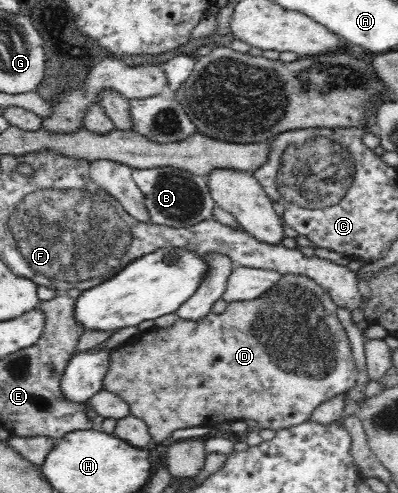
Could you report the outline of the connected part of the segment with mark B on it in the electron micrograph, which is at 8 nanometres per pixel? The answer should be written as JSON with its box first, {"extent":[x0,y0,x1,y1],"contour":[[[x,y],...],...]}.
{"extent":[133,167,216,228],"contour":[[[174,167],[133,169],[133,179],[144,196],[144,206],[154,224],[173,228],[190,227],[192,224],[212,219],[212,209],[216,207],[210,195],[207,179]]]}

